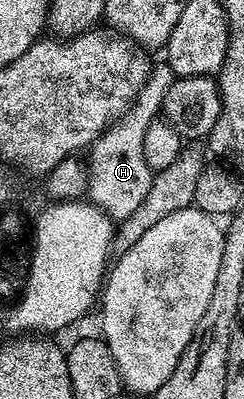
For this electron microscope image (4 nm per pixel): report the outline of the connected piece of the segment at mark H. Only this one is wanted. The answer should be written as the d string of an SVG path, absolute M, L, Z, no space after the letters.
M164 60L158 62L147 74L146 83L137 94L135 104L88 150L87 197L99 210L105 211L118 222L130 216L144 202L144 197L148 196L152 187L154 171L144 156L143 140L148 128L161 115L164 96L176 77Z

